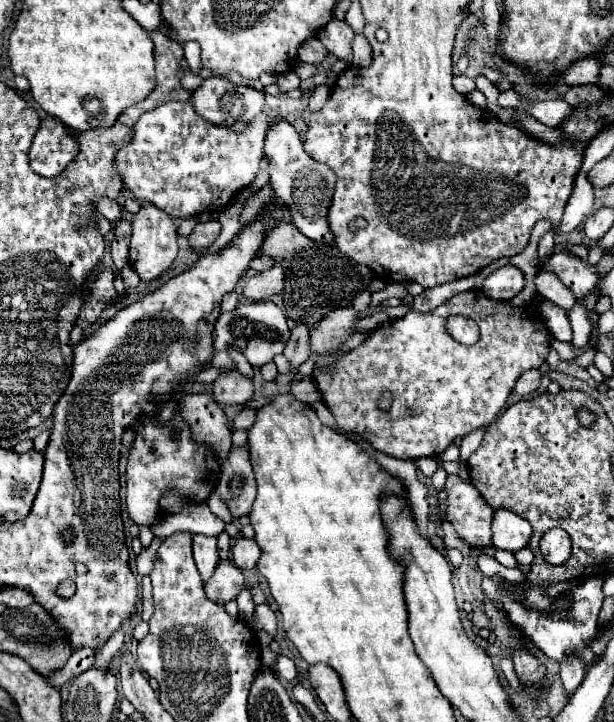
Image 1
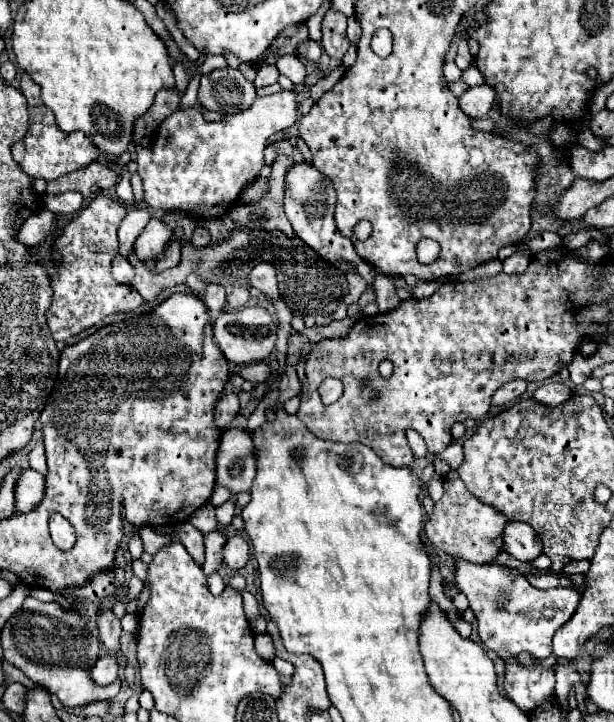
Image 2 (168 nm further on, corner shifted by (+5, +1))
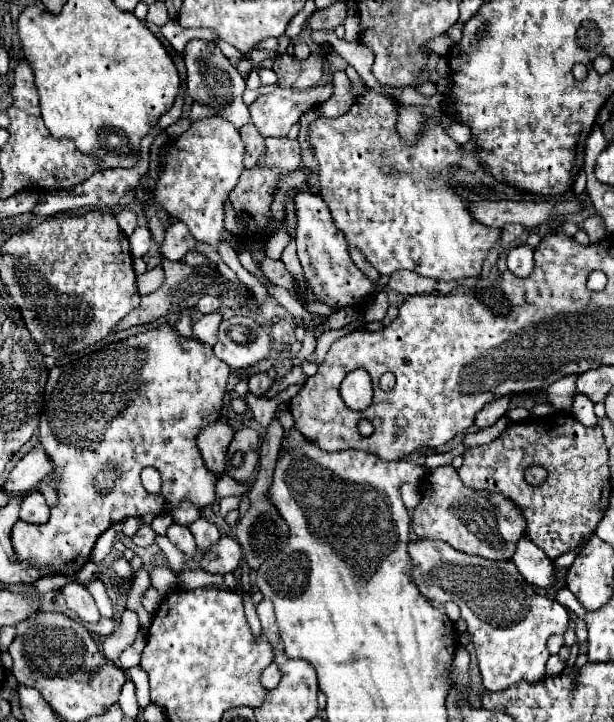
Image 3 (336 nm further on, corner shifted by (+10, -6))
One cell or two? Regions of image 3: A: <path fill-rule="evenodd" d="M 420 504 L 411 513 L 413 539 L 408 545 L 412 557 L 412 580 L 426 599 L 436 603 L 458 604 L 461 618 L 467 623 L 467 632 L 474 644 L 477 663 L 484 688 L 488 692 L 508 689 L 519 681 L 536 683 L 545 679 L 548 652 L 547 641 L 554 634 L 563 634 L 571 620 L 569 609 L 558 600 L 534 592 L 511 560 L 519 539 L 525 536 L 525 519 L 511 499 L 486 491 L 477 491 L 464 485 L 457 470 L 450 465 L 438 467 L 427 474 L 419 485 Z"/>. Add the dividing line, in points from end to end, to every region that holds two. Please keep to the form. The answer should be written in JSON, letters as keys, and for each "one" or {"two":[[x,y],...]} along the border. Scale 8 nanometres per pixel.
{"A":{"two":[[413,538],[441,540],[457,550],[494,561],[510,560]]}}

